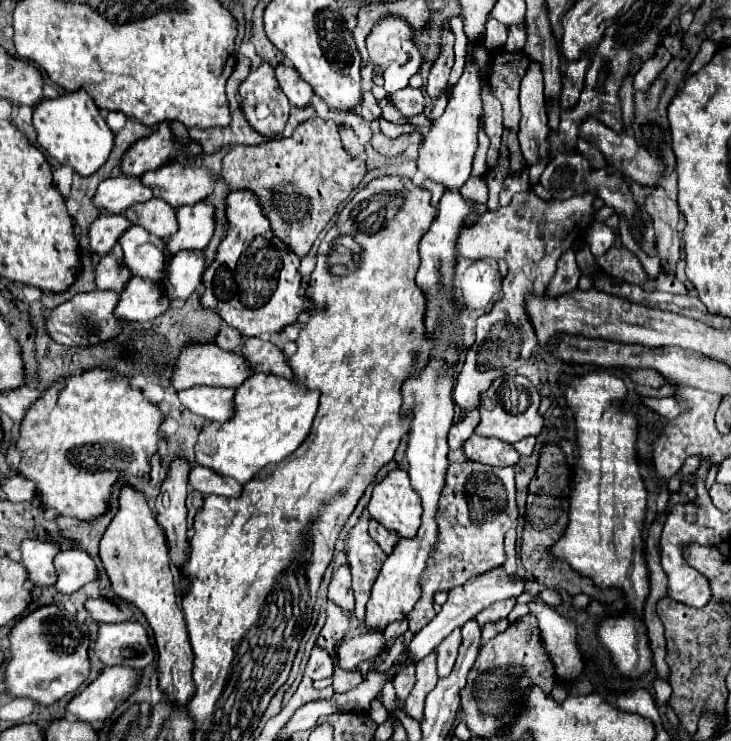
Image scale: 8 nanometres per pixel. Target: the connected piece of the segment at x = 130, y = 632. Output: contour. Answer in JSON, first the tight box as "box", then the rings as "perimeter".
{"box":[95,621,155,669],"perimeter":[[[139,621],[99,625],[95,653],[105,665],[125,665],[133,669],[145,669],[155,659],[153,645]]]}

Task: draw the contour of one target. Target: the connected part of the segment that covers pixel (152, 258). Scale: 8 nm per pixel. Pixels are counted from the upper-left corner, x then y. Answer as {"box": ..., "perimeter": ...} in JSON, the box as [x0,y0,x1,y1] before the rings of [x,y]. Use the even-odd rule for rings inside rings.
{"box":[119,225,169,281],"perimeter":[[[133,225],[123,233],[119,239],[119,245],[125,253],[125,263],[131,269],[133,275],[161,281],[165,275],[165,263],[169,263],[169,251],[165,259],[165,243],[163,239],[153,237],[149,231],[145,231],[139,225]]]}

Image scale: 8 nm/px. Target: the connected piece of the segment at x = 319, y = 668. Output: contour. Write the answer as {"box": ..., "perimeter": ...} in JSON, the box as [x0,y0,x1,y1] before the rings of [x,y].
{"box":[305,647,333,681],"perimeter":[[[315,647],[311,651],[309,661],[307,661],[305,675],[309,679],[313,679],[313,681],[315,679],[327,679],[327,677],[331,677],[333,675],[333,661],[331,661],[329,653],[323,651],[323,649],[319,649],[319,647]]]}

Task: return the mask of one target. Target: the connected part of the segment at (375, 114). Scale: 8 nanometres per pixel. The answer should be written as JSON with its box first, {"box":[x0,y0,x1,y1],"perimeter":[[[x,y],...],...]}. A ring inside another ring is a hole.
{"box":[361,93,381,121],"perimeter":[[[363,93],[363,101],[361,101],[361,117],[367,121],[375,121],[381,117],[381,107],[377,103],[377,99],[371,93]]]}

